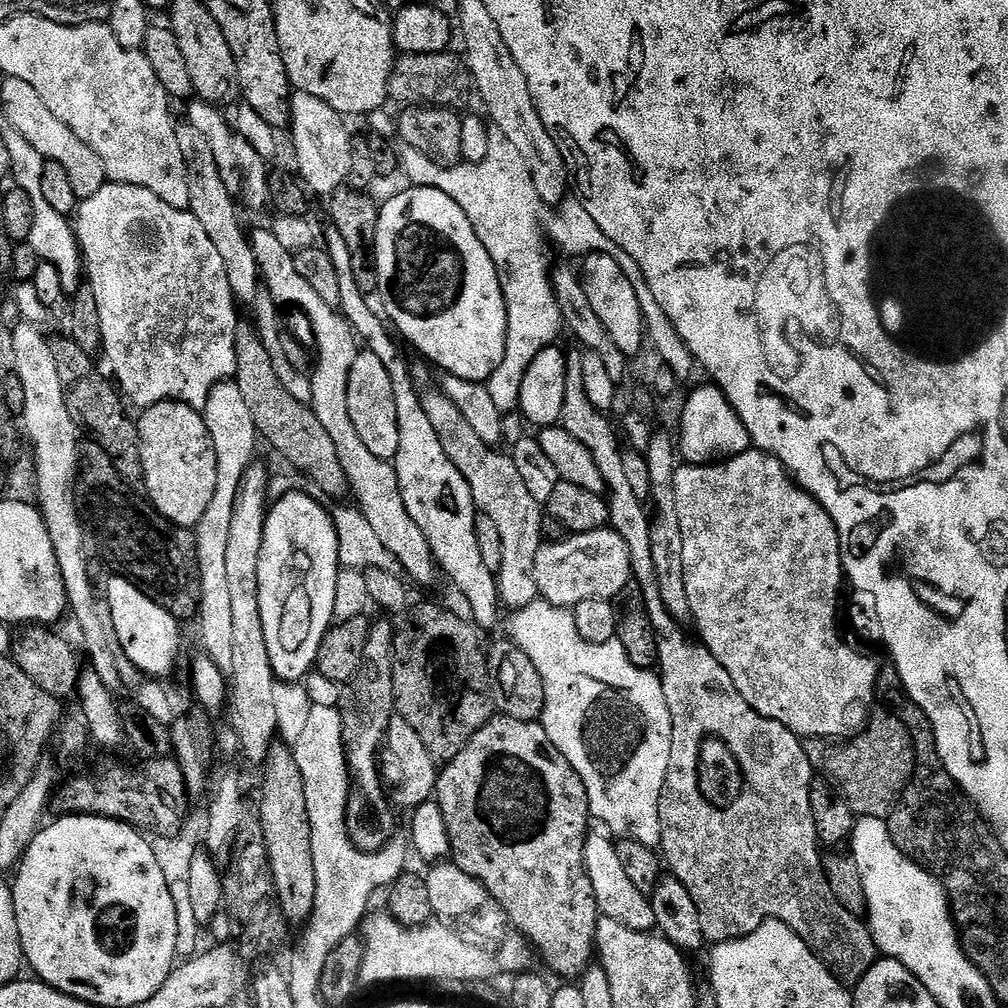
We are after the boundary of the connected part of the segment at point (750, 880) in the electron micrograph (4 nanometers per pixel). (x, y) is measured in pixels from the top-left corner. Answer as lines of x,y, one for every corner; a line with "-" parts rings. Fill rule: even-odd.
572,370
567,373
567,380
564,386
564,401
561,404
560,424
575,440
580,442
586,450
592,452
592,458
597,467
600,468
600,475
604,477
607,495
612,495
612,501
609,499
606,504
606,511
610,521
610,527
613,532
617,532
622,538
622,542
628,547
628,559
632,567
632,575
638,581
640,579
640,592
642,597
642,607
647,615
648,621
652,623
653,630
656,631
657,646
656,654
658,657
658,675
662,682
662,694
666,696
666,706
670,712
672,719
672,741
670,742
670,766
666,766
666,782
662,782
662,790
660,791
660,801
658,802
658,818
660,819
660,843
659,851
662,853
663,863
666,865
667,871
676,877
676,880
682,884
690,892
690,898
694,900
694,906
698,908
698,922
700,929
704,935
705,941
709,945
724,944
727,940
737,940
743,936
748,936
754,930
758,930
758,926
762,926
765,920
777,920
786,926
790,926
790,930
794,930
794,934
798,934
798,938
802,938
802,942
808,948
813,956
818,957
821,965
828,968
839,980
839,983
854,986
862,979
873,962
878,958
878,949
873,942
871,929
867,923
854,914
851,914
842,906
841,902
835,897
830,890
830,882
827,881
824,873
824,861
822,859
822,848
816,839
816,827
814,826
814,810
810,806
810,794
814,777
814,765
809,749
804,749
805,741
801,737
796,736
786,726
782,726
782,722
774,722
770,718
766,718
762,714
758,714
750,706
750,702
746,702
746,698
742,698
742,694
738,694
738,690
734,686
734,682
730,682
730,674
726,674
726,670
718,662
718,658
714,658
714,654
710,654
710,650
701,646
699,643
691,644
688,636
683,632
681,625
673,618
673,616
664,609
664,603
660,597
660,591
656,585
656,571
654,570
654,560
650,558
650,516
642,503
631,493
629,485
625,481
622,474
622,446
618,441
618,432
612,424
607,420
605,413
601,409
596,408
588,400
588,395
584,392
583,381
580,378
579,371
-
705,738
715,738
723,742
730,754
734,756
742,777
742,787
740,796
737,800
733,800
727,806
717,806
706,799
700,792
700,779
696,777
696,765
700,762
700,745

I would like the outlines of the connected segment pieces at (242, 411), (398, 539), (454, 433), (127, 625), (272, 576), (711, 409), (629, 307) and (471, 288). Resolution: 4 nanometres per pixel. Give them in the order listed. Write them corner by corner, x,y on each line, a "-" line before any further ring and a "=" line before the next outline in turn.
235,382
214,386
202,411
216,455
218,486
214,486
214,498
211,499
206,514
202,514
202,522
194,529
202,582
198,625
200,624
200,644
204,647
201,648
203,655
212,659
220,670
227,670
230,657
234,655
234,622
230,607
230,589
226,582
226,542
230,542
230,518
234,516
234,498
240,489
242,474
254,462
255,456
252,455
256,452
258,437
254,418
250,418
250,410
242,398
242,390
238,390
=
264,226
250,236
252,253
256,259
256,266
260,271
259,279
269,296
277,305
293,304
304,311
312,332
316,335
316,352
314,348
314,367
312,377
312,413
322,422
326,434
334,441
334,450
338,450
338,462
342,462
342,470
348,479
351,495
356,495
355,507
370,522
370,527
382,544
394,554
397,565
404,568
403,575
416,584
428,584
438,576
438,565
432,558
432,551
426,542
426,534
418,530
418,522
406,514
406,502
402,502
402,490
398,486
395,467
382,458
374,458
366,446
362,446
361,439
350,422
350,412
346,406
346,390
348,389
348,374
358,351
358,337
347,320
337,309
331,308
318,294
311,289
306,278
294,270
293,253
287,252
274,238
271,227
=
439,391
423,393
422,401
428,426
438,434
438,442
442,442
442,450
446,450
446,458
458,466
462,478
466,480
477,509
494,526
498,528
502,560
495,569
494,577
499,603
505,609
525,608
531,600
537,599
536,583
532,577
532,567
536,551
541,546
540,518
541,505
526,490
526,486
518,478
518,470
514,466
511,455
504,456
495,447
489,446
474,434
474,430
452,402
=
116,576
110,578
112,579
105,581
107,584
104,600
110,620
112,616
110,627
115,643
122,656
124,651
123,659
128,659
138,671
145,672
145,677
164,678
162,676
170,675
176,668
176,659
180,656
181,625
169,612
162,610
162,606
146,598
146,594
134,587
131,580
=
289,490
279,497
273,503
276,505
267,509
262,548
258,550
258,614
272,673
280,682
300,682
308,671
313,671
318,646
322,646
322,638
334,623
334,586
338,586
338,574
342,570
336,526
330,512
315,500
315,495
312,496
=
715,386
696,388
684,404
684,413
680,416
680,436
678,435
678,452
683,463
688,466
697,464
714,464
728,460
749,451
748,431
732,409
724,392
=
601,252
588,253
583,257
582,264
584,264
582,283
586,290
586,299
589,300
594,314
598,314
598,319
602,322
602,326
606,326
610,338
614,338
614,346
618,346
618,350
625,357
638,355
640,347
645,347
646,333
642,310
638,306
638,294
634,294
634,286
630,286
630,278
622,274
622,266
618,266
614,258
=
433,188
405,189
381,203
376,217
374,273
380,291
379,307
387,323
397,333
400,331
430,363
437,364
441,373
463,380
487,381
504,357
508,329
504,295
494,262
486,254
486,246
478,242
474,226
470,226
470,220
462,214
462,206
454,198

